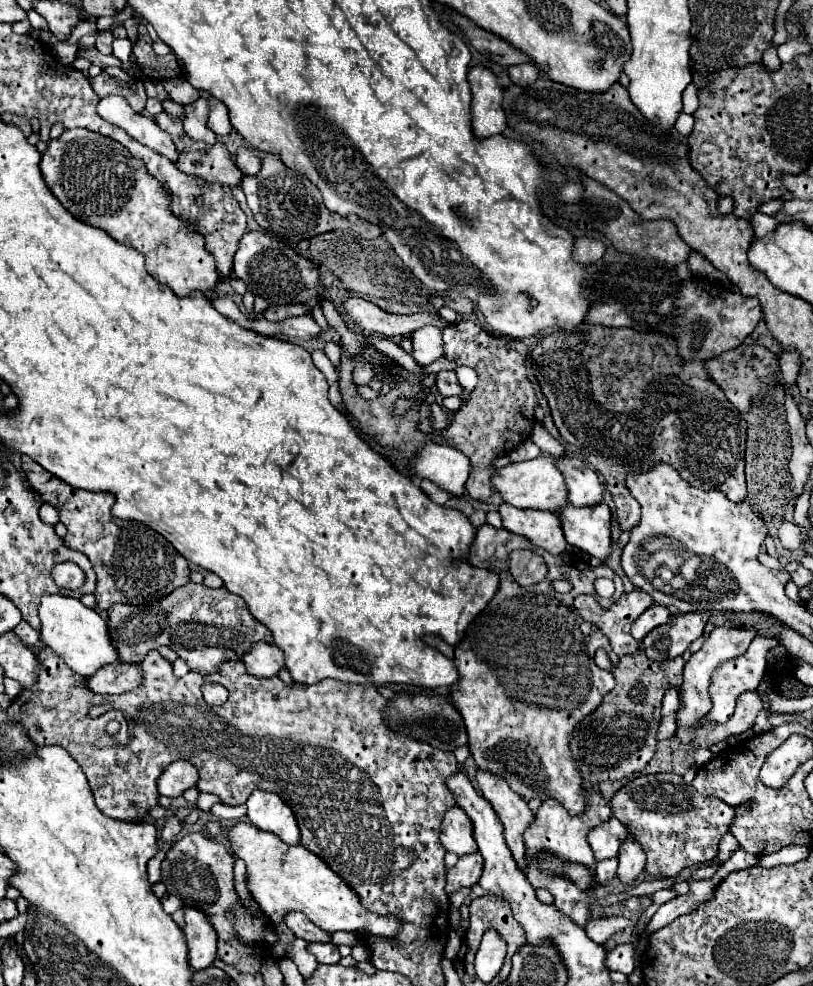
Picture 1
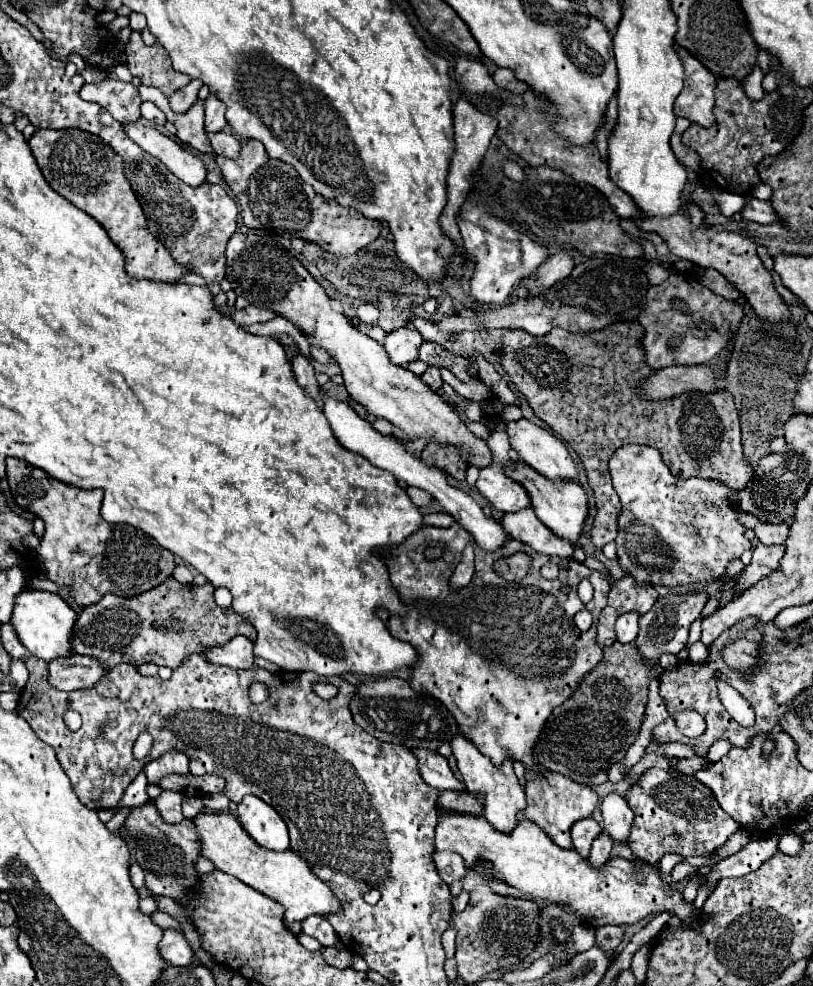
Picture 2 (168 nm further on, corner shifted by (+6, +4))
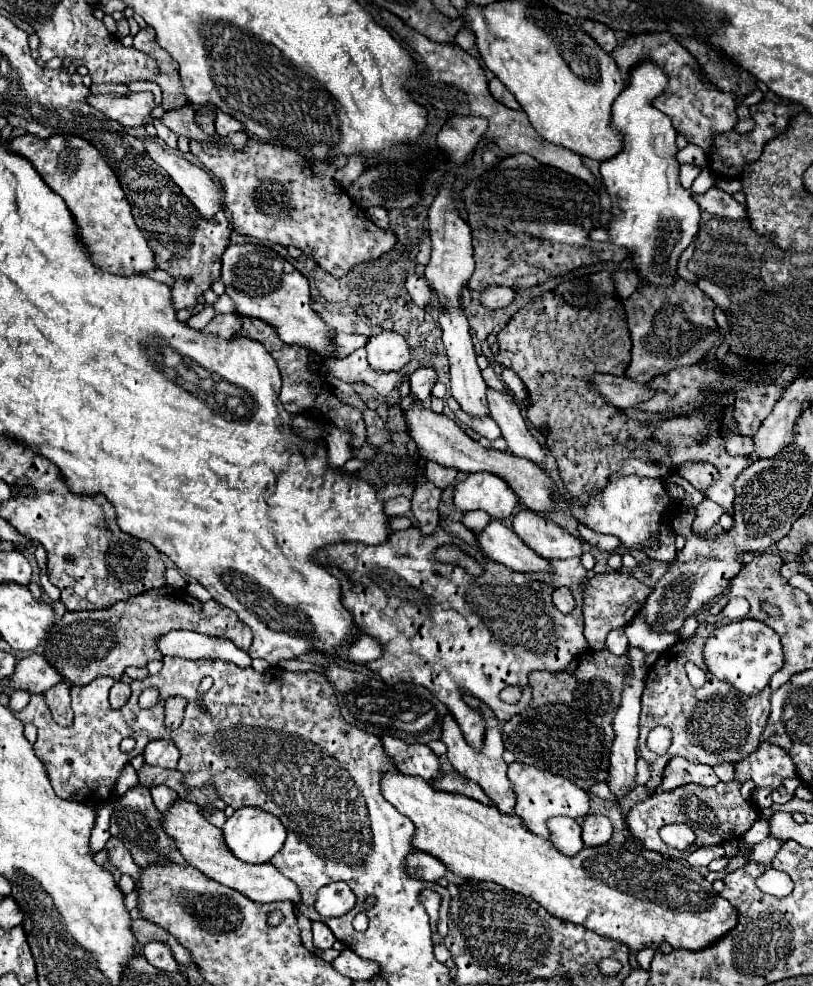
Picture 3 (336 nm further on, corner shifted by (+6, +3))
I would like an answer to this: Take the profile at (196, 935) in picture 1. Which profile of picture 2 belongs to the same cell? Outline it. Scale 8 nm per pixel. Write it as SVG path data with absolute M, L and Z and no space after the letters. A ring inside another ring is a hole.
M175 929L163 931L163 939L159 941L159 953L167 963L175 967L187 967L193 955L189 941Z

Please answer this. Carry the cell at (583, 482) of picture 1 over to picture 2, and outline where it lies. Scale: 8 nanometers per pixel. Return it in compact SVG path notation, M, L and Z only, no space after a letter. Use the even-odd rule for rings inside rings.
M519 419L507 423L509 443L519 453L523 463L539 469L547 479L575 479L577 467L567 451L567 447L547 429Z

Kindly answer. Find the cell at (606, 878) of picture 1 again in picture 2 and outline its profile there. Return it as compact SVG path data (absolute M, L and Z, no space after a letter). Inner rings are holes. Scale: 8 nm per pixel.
M601 833L599 837L595 837L593 845L591 845L591 855L589 855L589 861L593 867L599 867L607 861L607 857L611 855L611 837L607 837L607 833Z

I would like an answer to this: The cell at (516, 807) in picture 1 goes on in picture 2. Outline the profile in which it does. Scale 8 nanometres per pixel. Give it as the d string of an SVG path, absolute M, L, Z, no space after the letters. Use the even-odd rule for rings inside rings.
M461 733L455 735L455 741L451 741L451 749L453 755L457 759L457 767L463 775L463 783L467 787L467 791L479 793L485 799L485 809L483 809L483 817L499 831L509 833L515 825L517 825L517 813L525 809L525 791L519 785L513 767L511 767L511 759L503 761L499 767L493 765L487 757L483 757L479 753L479 749Z

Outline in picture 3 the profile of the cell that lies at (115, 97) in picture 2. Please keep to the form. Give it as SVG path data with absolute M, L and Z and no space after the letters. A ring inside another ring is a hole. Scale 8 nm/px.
M129 92L125 96L119 96L119 94L99 94L99 96L89 94L87 96L87 104L93 106L93 108L97 108L99 112L103 112L107 118L117 120L125 128L137 128L153 112L153 108L155 108L155 96L153 96L153 92Z

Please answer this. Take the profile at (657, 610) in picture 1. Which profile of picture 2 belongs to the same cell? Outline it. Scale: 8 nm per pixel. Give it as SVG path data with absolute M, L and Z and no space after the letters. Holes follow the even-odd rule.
M625 613L617 619L615 623L615 633L617 633L617 641L619 643L633 643L637 637L637 629L639 629L639 613Z

